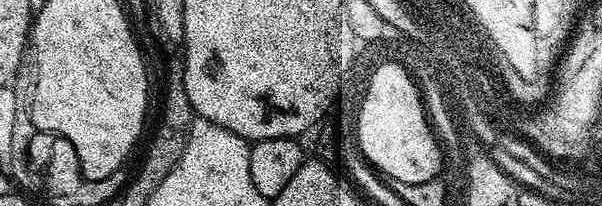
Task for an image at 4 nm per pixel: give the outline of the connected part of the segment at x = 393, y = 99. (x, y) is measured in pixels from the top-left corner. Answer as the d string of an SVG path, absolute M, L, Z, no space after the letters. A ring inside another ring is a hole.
M394 61L391 66L384 64L383 72L367 87L361 100L360 112L356 115L355 130L362 154L381 175L394 177L396 180L405 181L406 184L421 184L422 181L428 181L441 173L441 143L430 125L417 83L399 61Z

